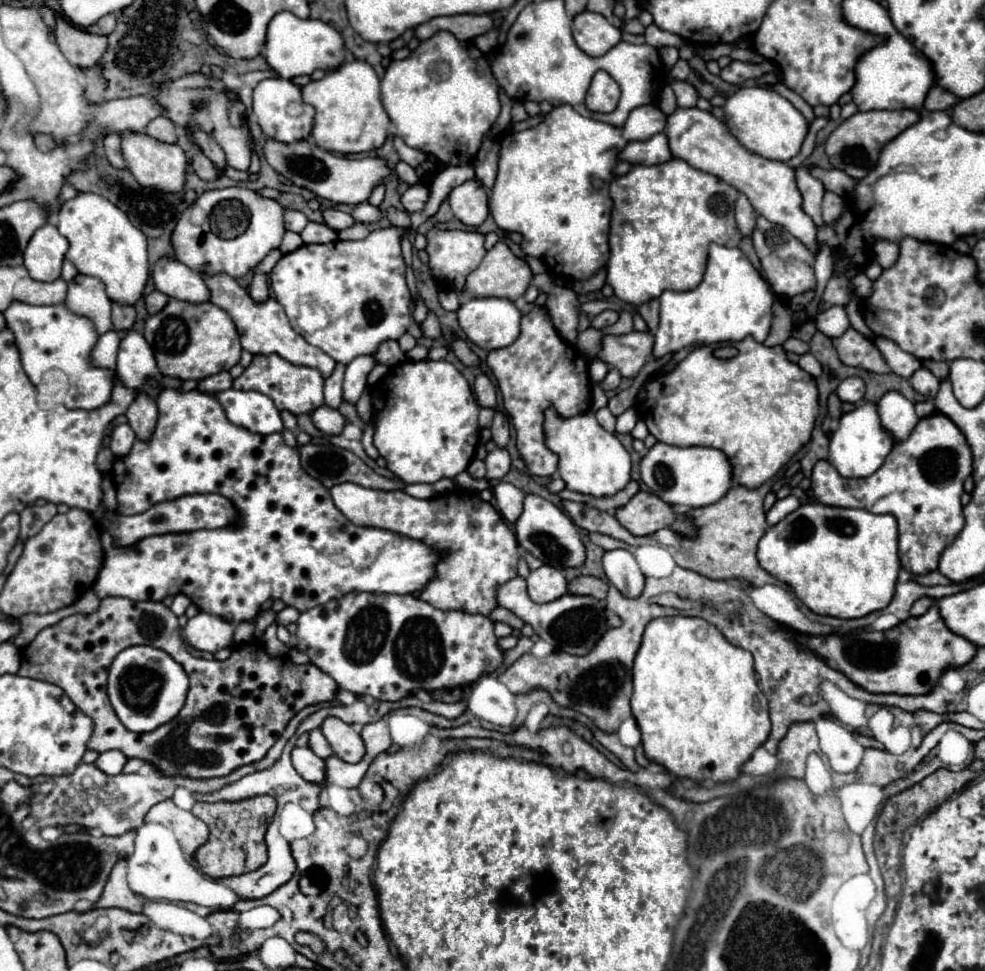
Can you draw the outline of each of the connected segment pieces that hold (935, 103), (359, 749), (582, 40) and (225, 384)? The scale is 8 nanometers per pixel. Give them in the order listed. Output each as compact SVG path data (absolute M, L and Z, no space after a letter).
M933 86L931 92L927 94L925 106L927 110L947 110L951 106L955 106L959 102L959 98L955 98L955 94L951 94L949 90L943 90L941 86Z
M325 718L321 724L321 732L325 734L327 742L331 744L333 752L345 762L359 762L365 754L365 746L361 736L343 720L339 718Z
M585 10L573 20L573 38L589 56L603 56L621 42L621 30L611 26L601 14Z
M219 372L219 374L213 374L205 380L199 382L199 390L201 392L207 392L207 394L215 394L215 392L221 392L221 390L229 390L233 384L233 378L229 372Z

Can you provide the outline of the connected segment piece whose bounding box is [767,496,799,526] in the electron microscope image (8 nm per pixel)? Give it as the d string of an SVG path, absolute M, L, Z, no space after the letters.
M787 496L787 498L777 500L773 504L773 508L767 512L767 526L775 526L777 522L781 522L785 516L789 516L797 508L799 508L799 500L795 496Z

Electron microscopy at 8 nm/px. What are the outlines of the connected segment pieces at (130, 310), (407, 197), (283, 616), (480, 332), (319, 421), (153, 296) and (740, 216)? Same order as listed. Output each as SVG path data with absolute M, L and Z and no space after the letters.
M113 302L111 320L113 320L113 328L115 328L117 332L131 330L131 326L133 326L133 322L135 322L135 308L133 308L133 306L127 306L127 304Z
M425 184L411 185L401 196L401 203L408 213L419 212L424 209L427 198L429 198L429 188Z
M287 606L285 610L281 610L279 614L277 614L277 624L289 624L289 622L297 622L297 618L299 618L299 612L293 608L293 606Z
M471 298L459 306L457 318L459 318L459 326L463 328L469 342L473 342L475 346L479 346L487 352L509 346L519 336L521 312L507 298Z
M321 406L319 410L315 410L311 414L311 418L313 418L315 426L325 434L341 434L341 430L343 430L343 426L347 422L345 416L339 410L329 408L329 406Z
M153 290L149 296L145 296L145 306L147 306L149 314L161 312L165 304L167 304L167 296L161 294L161 292L157 292L157 290Z
M743 194L737 198L737 204L735 204L735 216L737 216L737 226L739 226L741 236L751 236L751 232L755 230L757 214L755 214L751 202L749 202Z

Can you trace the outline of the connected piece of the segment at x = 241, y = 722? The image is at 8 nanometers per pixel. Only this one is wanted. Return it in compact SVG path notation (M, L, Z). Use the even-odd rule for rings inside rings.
M103 598L99 608L91 614L73 614L57 622L55 626L49 626L41 630L35 640L23 648L21 654L23 666L19 668L21 676L29 678L41 678L51 684L57 684L65 690L65 694L75 702L77 708L81 708L87 716L93 718L95 730L91 740L87 742L89 750L107 752L107 750L121 750L127 758L141 758L151 762L155 768L159 768L167 776L191 776L191 778L213 778L213 776L227 776L235 768L257 762L265 756L265 752L275 744L277 736L285 730L287 722L305 706L329 702L335 698L337 684L335 680L321 672L313 664L297 666L287 656L283 658L271 658L263 648L257 644L243 644L231 652L231 656L223 662L219 660L203 660L195 658L185 650L185 644L181 640L181 628L177 616L171 612L171 608L163 606L161 602L133 602L129 598ZM129 646L153 646L163 652L167 652L175 662L179 662L187 676L189 676L189 692L183 710L167 724L145 732L135 734L127 730L115 710L111 710L111 702L107 698L107 670L113 662L113 658L129 648Z

